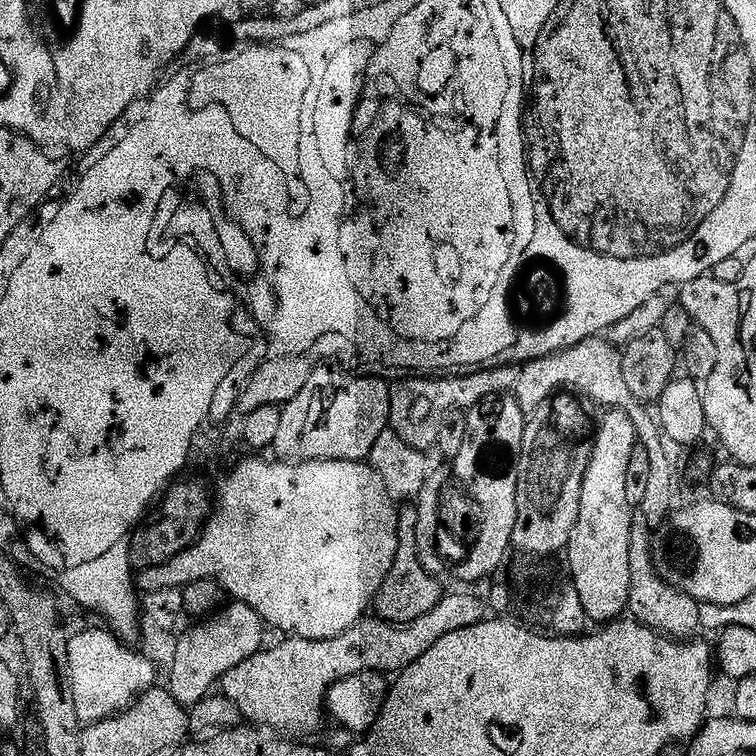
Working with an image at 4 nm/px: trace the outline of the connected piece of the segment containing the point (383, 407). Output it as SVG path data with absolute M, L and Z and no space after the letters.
M317 366L314 370L314 374L311 375L310 380L305 384L300 384L297 387L297 396L292 398L291 401L285 403L281 407L281 421L279 423L278 436L274 439L272 448L275 455L279 457L281 461L309 461L309 460L355 460L355 461L367 461L372 455L374 450L374 442L378 442L378 434L389 431L390 428L390 402L392 401L392 388L390 387L387 379L379 376L365 375L365 374L346 374L343 377L340 376L328 376L323 366Z

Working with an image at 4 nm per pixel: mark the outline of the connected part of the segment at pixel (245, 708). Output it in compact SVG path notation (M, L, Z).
M464 596L460 608L441 606L409 624L363 618L352 629L329 640L287 638L282 646L262 650L246 658L242 666L234 666L234 670L227 672L222 681L222 695L234 702L249 725L288 738L308 738L304 736L312 736L325 727L328 692L335 684L363 672L399 674L418 662L434 642L446 638L446 634L454 634L454 630L466 630L466 626L479 624L485 616L483 599Z

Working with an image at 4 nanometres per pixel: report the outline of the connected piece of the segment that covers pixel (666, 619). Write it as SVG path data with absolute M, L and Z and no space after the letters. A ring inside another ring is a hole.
M635 515L632 521L630 540L630 598L628 599L629 615L639 624L646 625L653 632L667 636L668 639L688 640L701 627L700 607L687 593L673 588L661 579L652 560L652 529L644 516Z

